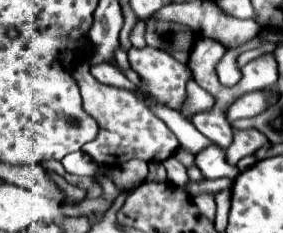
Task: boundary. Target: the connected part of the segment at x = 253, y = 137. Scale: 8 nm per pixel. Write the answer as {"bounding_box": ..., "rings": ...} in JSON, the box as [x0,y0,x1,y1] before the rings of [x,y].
{"bounding_box":[225,129,267,165],"rings":[[[237,129],[237,131],[233,131],[233,143],[225,149],[227,163],[237,165],[239,159],[253,155],[263,145],[267,145],[267,139],[257,129]]]}

